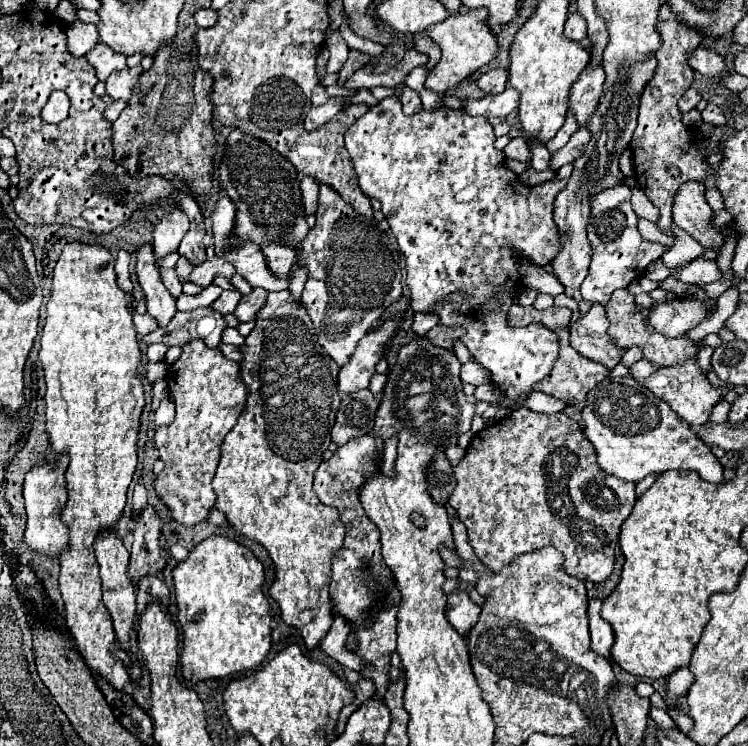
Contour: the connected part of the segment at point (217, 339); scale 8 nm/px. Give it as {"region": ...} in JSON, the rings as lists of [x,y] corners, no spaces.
{"region":[[[207,306],[189,312],[177,312],[165,328],[157,328],[141,340],[145,344],[161,342],[167,346],[185,346],[189,340],[201,339],[207,346],[217,348],[221,344],[221,334],[225,328],[227,324],[223,314]]]}

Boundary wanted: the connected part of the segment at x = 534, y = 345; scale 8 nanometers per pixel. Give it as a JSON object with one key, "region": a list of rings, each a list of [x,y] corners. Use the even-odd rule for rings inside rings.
{"region":[[[391,96],[391,98],[385,98],[381,100],[377,106],[369,108],[367,114],[363,114],[347,132],[345,132],[345,148],[353,160],[353,166],[355,166],[355,172],[359,176],[359,186],[361,190],[371,196],[371,198],[377,198],[381,202],[381,212],[385,214],[403,254],[405,254],[405,260],[407,260],[407,286],[409,286],[409,294],[411,294],[411,310],[413,312],[429,312],[429,314],[437,314],[439,316],[439,326],[461,326],[465,332],[461,334],[461,342],[469,348],[469,352],[475,356],[475,360],[487,368],[491,372],[491,380],[493,384],[511,400],[525,400],[533,386],[545,378],[551,368],[553,368],[553,360],[557,360],[559,353],[559,344],[557,342],[557,335],[555,332],[547,329],[545,326],[539,323],[533,323],[528,326],[520,328],[511,328],[507,326],[507,312],[513,304],[513,300],[507,300],[507,304],[503,304],[503,308],[495,308],[495,312],[487,312],[487,308],[483,308],[483,300],[487,300],[487,296],[491,296],[491,288],[495,288],[495,284],[515,284],[515,280],[521,280],[519,276],[519,262],[521,260],[527,260],[535,266],[547,266],[551,264],[551,260],[559,254],[559,244],[561,244],[561,234],[559,230],[555,228],[555,222],[553,222],[553,202],[555,202],[555,194],[559,194],[565,186],[567,186],[567,180],[563,178],[557,178],[557,180],[551,180],[551,182],[545,182],[541,186],[523,186],[521,182],[513,182],[509,184],[507,182],[507,166],[505,166],[505,156],[501,150],[497,150],[493,146],[495,142],[495,134],[493,134],[493,126],[487,122],[487,118],[483,116],[469,116],[467,112],[463,110],[451,110],[451,108],[439,108],[435,112],[427,112],[427,110],[421,110],[419,114],[413,114],[413,116],[405,116],[401,112],[401,100],[397,96]],[[451,294],[465,294],[465,296],[471,296],[471,300],[467,298],[461,298],[461,300],[453,300],[449,298]]]}

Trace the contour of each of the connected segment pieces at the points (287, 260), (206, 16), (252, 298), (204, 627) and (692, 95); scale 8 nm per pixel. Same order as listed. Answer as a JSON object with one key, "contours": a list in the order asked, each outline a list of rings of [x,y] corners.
{"contours":[[[[269,244],[263,248],[263,256],[267,258],[267,266],[275,276],[287,276],[295,262],[295,248],[285,244]]],[[[211,8],[209,10],[199,10],[199,12],[195,12],[195,20],[197,20],[199,28],[213,26],[213,24],[217,24],[217,12]]],[[[253,288],[253,292],[247,294],[247,296],[243,296],[241,302],[239,302],[239,306],[235,308],[237,320],[239,322],[251,322],[251,320],[255,320],[255,316],[259,314],[259,308],[263,308],[265,300],[267,300],[267,290]]],[[[211,536],[197,544],[189,558],[179,562],[173,570],[177,620],[183,632],[181,650],[181,674],[189,682],[201,682],[209,678],[225,678],[235,672],[253,670],[261,664],[271,648],[271,616],[269,602],[263,596],[263,564],[253,556],[251,550],[223,536]]],[[[689,88],[689,90],[681,96],[681,100],[679,100],[679,110],[685,114],[685,112],[693,110],[693,108],[697,106],[697,102],[699,102],[699,100],[701,100],[699,92],[697,92],[695,88]]]]}

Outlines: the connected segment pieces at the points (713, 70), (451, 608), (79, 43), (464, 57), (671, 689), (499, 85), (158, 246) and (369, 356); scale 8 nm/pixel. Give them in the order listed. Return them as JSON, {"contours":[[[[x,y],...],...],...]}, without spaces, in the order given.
{"contours":[[[[699,46],[699,48],[691,50],[689,62],[691,62],[691,68],[695,72],[701,72],[703,76],[707,76],[711,80],[719,80],[719,78],[727,76],[723,56],[719,56],[717,52],[713,52],[713,50],[705,48],[705,46]]],[[[457,588],[453,594],[447,594],[447,608],[445,608],[447,622],[451,622],[451,626],[461,636],[467,636],[471,632],[471,628],[479,620],[479,612],[481,608],[469,598],[465,590]]],[[[73,22],[67,28],[67,48],[73,58],[81,58],[85,52],[93,50],[97,42],[99,42],[99,36],[93,24]]],[[[485,8],[449,16],[445,22],[439,22],[439,24],[433,24],[431,28],[427,28],[425,34],[441,48],[441,60],[431,68],[431,72],[425,80],[425,88],[433,90],[433,92],[449,92],[461,80],[469,78],[469,74],[473,70],[485,66],[497,54],[497,42],[495,42],[491,28],[487,26]]],[[[685,666],[685,668],[679,668],[675,670],[669,678],[667,678],[667,696],[665,696],[665,706],[667,708],[677,708],[679,706],[679,700],[681,696],[685,696],[693,684],[693,678],[691,676],[691,670]]],[[[497,68],[485,72],[485,74],[477,80],[477,86],[479,86],[483,92],[487,92],[487,94],[499,94],[499,92],[503,92],[505,84],[507,84],[507,70],[497,70]]],[[[173,210],[171,214],[163,216],[153,228],[153,240],[157,240],[153,244],[155,256],[165,258],[167,254],[175,252],[187,230],[189,230],[189,220],[183,214],[183,210]]],[[[391,318],[379,330],[371,330],[359,340],[351,360],[339,372],[337,386],[341,392],[353,394],[369,386],[369,378],[375,374],[375,364],[383,358],[385,342],[395,336],[399,322],[401,318]]]]}

